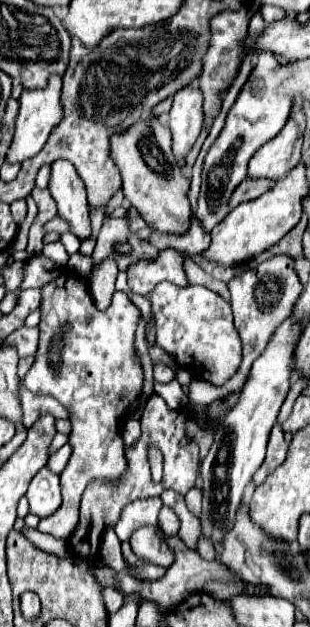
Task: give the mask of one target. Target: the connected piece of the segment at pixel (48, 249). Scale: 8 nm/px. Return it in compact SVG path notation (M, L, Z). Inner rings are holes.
M61 241L47 243L47 245L43 247L43 255L45 255L45 257L49 257L49 259L53 259L55 263L67 263L67 261L69 261L67 251L65 251L65 247L63 247L63 243L61 243Z

